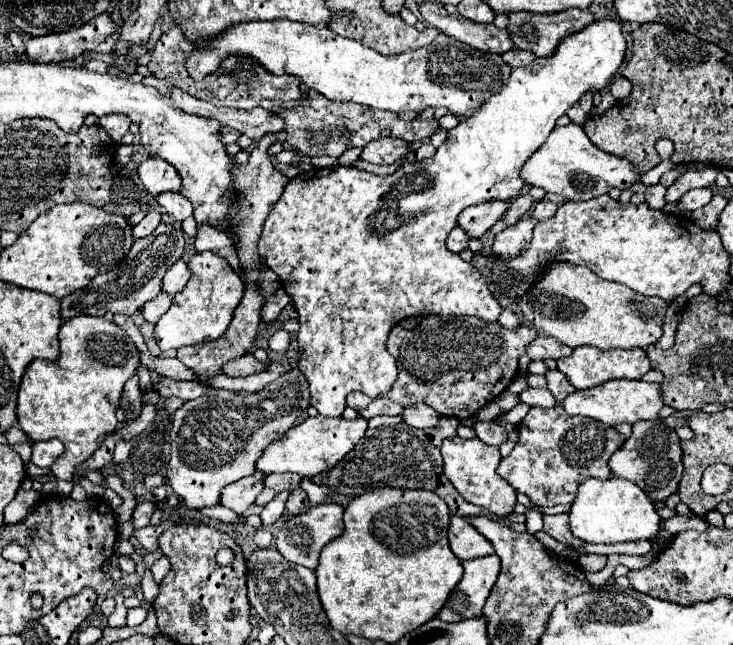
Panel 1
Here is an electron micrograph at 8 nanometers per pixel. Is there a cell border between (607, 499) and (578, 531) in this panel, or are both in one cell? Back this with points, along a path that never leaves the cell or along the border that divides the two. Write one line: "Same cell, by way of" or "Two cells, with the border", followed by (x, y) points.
Same cell, by way of (595, 518)

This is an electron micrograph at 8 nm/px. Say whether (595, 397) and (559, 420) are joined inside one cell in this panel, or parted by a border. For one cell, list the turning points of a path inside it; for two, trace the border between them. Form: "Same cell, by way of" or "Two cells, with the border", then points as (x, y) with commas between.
Two cells, with the border (574, 390), (574, 393), (567, 395), (562, 400), (567, 415), (590, 417), (615, 428)

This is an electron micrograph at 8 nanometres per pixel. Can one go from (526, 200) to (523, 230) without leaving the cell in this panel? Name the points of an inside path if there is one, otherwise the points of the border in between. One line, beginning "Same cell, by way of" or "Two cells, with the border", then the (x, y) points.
Two cells, with the border (495, 234), (504, 231), (507, 227), (509, 227), (509, 225), (517, 223), (519, 219), (522, 219), (525, 215), (528, 215), (529, 213)

